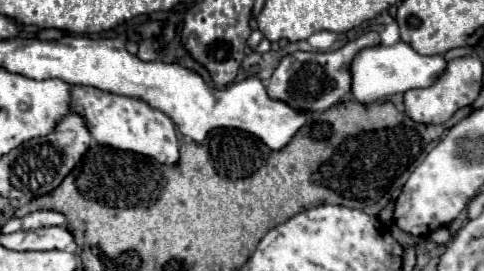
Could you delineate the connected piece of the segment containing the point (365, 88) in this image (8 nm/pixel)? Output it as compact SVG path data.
M397 42L393 46L371 46L363 48L351 62L351 96L361 104L377 102L385 96L407 92L411 88L427 88L431 86L439 74L445 70L443 56L421 56L405 42Z

